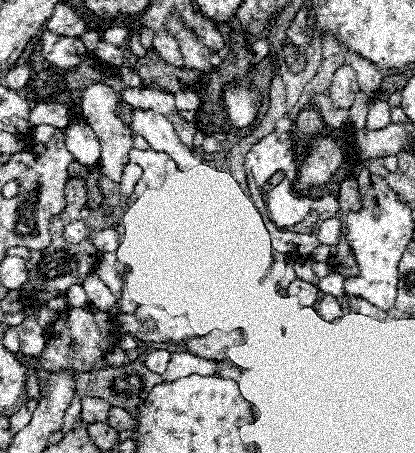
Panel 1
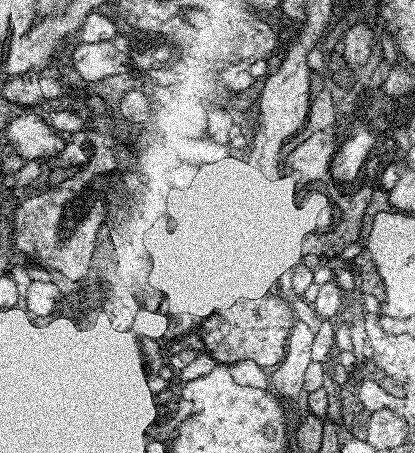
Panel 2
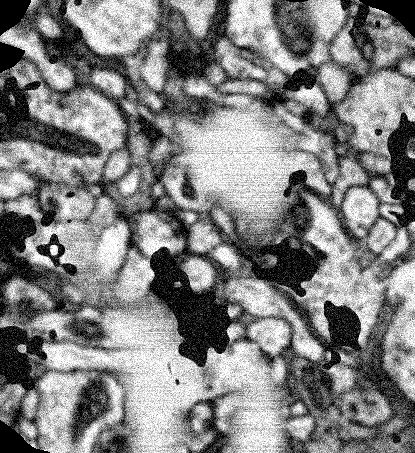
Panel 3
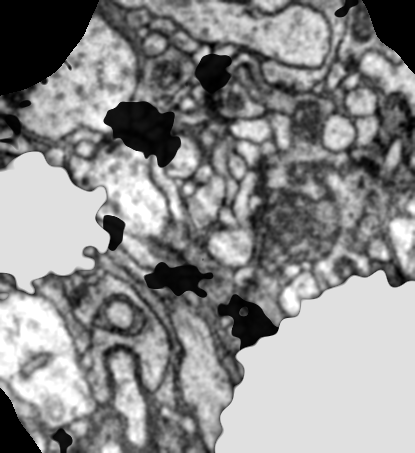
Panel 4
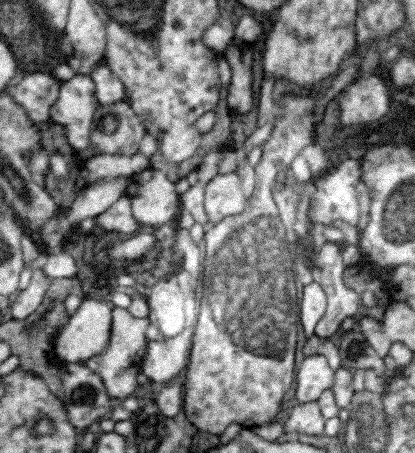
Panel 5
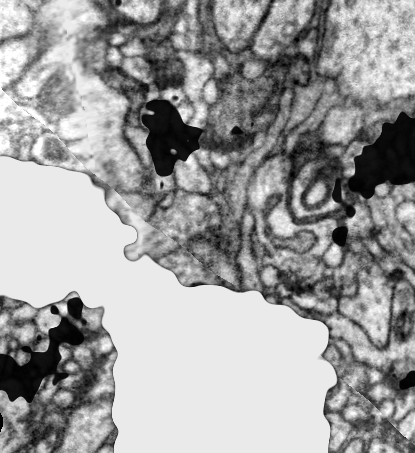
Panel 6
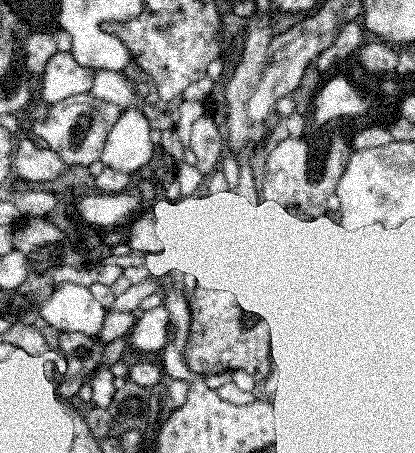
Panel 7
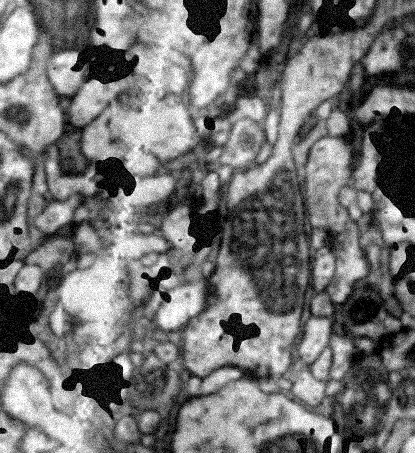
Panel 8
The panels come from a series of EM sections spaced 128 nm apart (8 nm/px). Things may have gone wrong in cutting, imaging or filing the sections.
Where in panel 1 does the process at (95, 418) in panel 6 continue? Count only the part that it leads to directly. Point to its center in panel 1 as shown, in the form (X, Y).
(58, 391)

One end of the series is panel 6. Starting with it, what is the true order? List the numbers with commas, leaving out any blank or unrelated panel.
6, 1, 2, 4, 7, 8, 5, 3

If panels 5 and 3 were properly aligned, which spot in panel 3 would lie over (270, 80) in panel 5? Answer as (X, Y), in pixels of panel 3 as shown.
(109, 50)

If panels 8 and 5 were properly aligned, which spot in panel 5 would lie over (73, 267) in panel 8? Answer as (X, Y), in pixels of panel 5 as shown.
(65, 312)

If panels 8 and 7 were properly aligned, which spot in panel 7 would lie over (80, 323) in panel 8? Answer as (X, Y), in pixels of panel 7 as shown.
(56, 332)

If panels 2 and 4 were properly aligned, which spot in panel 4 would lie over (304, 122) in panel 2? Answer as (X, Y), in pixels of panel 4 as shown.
(178, 380)

